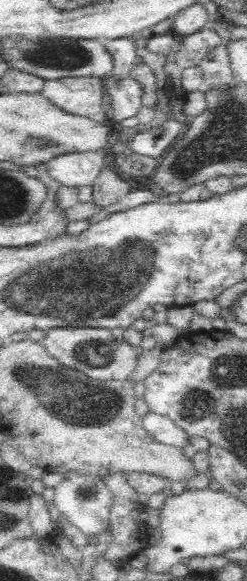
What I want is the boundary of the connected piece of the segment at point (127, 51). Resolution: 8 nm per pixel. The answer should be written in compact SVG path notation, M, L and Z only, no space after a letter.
M120 37L107 39L103 44L112 56L112 67L107 76L115 80L132 78L131 72L137 66L137 48L134 40L131 40L131 37Z

